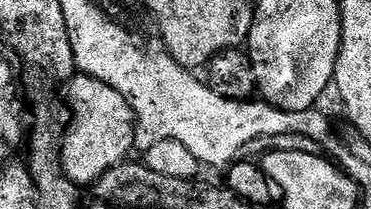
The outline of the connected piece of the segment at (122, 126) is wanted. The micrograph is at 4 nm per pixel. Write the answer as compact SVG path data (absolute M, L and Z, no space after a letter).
M77 75L68 82L67 88L73 122L69 125L69 133L67 129L63 137L61 165L77 186L92 186L107 171L111 171L111 167L122 164L128 153L134 152L135 118L127 99L123 99L115 87L99 83L99 79Z

